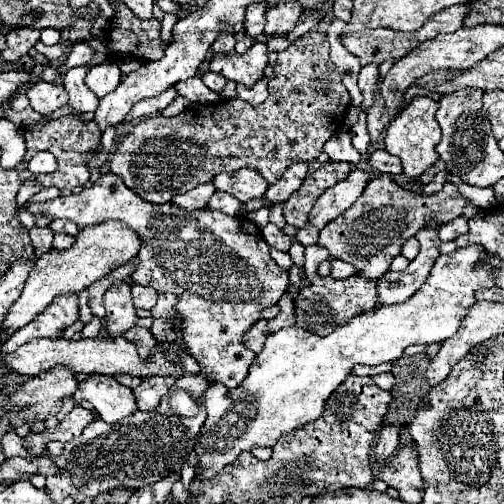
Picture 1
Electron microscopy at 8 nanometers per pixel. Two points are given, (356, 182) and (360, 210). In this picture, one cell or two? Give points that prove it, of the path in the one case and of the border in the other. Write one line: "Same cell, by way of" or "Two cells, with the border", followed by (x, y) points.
Two cells, with the border (317, 243), (320, 232), (356, 202), (362, 195), (364, 188), (368, 185), (369, 180)

